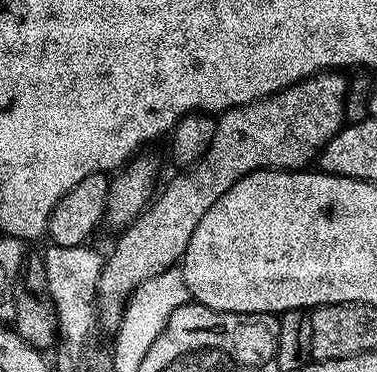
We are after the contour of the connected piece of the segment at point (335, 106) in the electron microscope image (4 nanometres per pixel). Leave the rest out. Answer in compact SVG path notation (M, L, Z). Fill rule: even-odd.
M321 71L315 73L313 77L305 77L303 81L297 83L297 85L289 85L288 88L282 90L280 93L271 93L270 96L264 97L261 101L249 101L246 105L240 105L236 109L226 109L223 113L219 114L216 122L216 130L214 131L214 139L210 143L210 147L206 151L206 155L201 161L196 162L195 165L185 168L168 186L161 188L159 192L155 194L154 200L149 204L148 208L123 230L124 233L116 241L116 246L113 247L109 253L106 253L104 257L104 270L102 275L98 279L98 295L96 296L96 307L98 310L98 321L101 326L104 325L108 329L115 330L120 324L120 317L124 313L124 306L127 305L129 299L132 298L132 293L142 283L146 283L146 279L150 279L154 275L158 275L162 271L173 268L183 258L186 247L190 243L190 235L194 235L194 227L198 227L198 223L202 219L202 215L206 215L206 211L210 211L210 207L214 207L214 203L218 203L218 199L222 195L226 195L226 191L230 191L230 187L234 187L234 183L238 183L238 179L242 179L246 175L250 175L254 171L259 169L282 169L285 171L300 171L308 165L317 160L318 154L323 149L324 144L333 137L336 133L339 133L342 126L345 124L346 118L344 118L344 96L348 93L348 81L343 72L340 71Z

